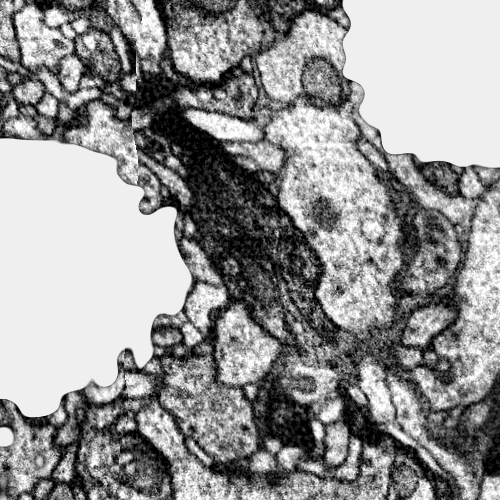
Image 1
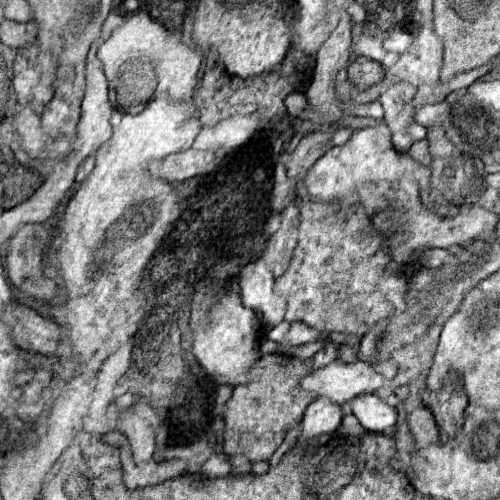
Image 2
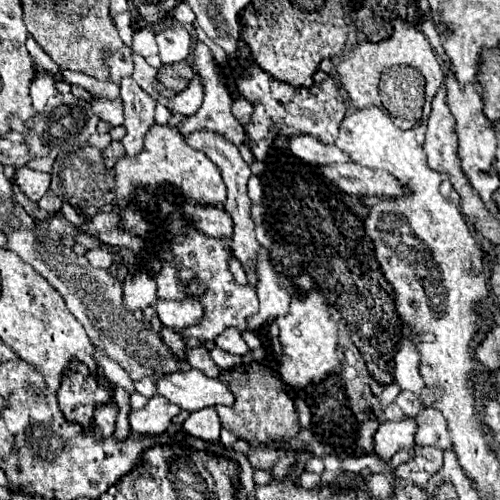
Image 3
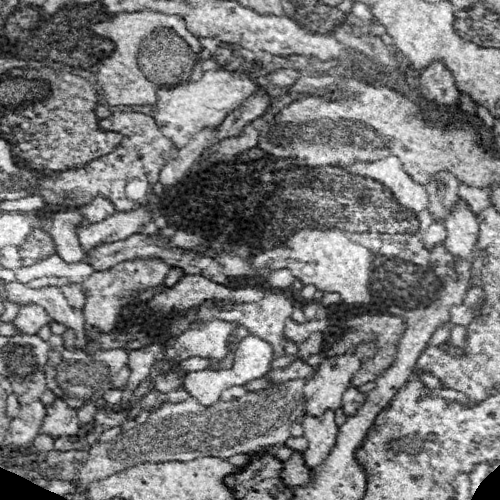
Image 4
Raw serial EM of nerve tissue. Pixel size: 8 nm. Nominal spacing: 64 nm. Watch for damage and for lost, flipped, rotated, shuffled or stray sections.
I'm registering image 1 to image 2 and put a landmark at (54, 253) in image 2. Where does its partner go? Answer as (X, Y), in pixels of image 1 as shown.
(413, 241)

